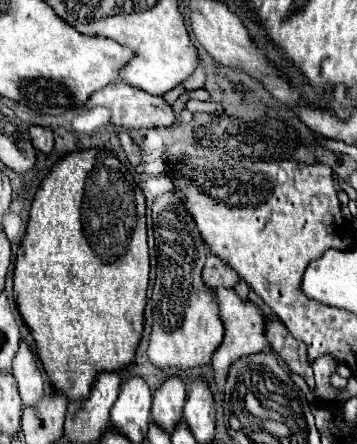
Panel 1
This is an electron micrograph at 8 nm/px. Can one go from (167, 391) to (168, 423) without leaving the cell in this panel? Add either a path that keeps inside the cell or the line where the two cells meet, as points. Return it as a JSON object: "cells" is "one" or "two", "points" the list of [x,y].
{"cells":"one","points":[[164,404]]}

